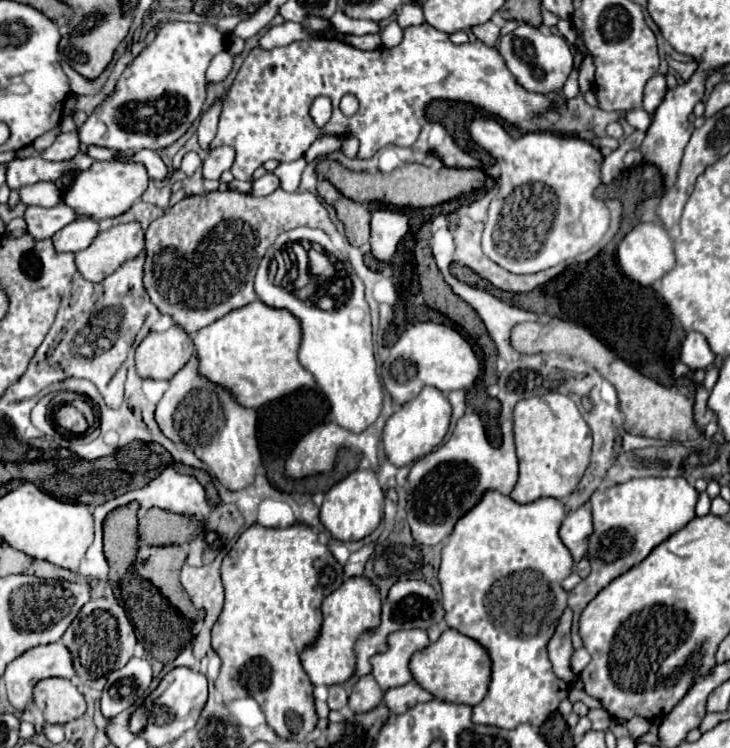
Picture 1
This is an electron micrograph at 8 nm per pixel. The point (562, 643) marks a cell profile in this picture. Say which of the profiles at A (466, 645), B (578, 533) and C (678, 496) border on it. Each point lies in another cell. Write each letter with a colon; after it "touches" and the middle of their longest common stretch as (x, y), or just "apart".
A: apart
B: apart
C: touches (570, 627)

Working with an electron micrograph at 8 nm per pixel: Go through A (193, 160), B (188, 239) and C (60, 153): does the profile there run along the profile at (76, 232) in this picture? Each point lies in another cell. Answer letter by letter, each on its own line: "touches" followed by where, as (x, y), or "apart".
A: apart
B: apart
C: apart

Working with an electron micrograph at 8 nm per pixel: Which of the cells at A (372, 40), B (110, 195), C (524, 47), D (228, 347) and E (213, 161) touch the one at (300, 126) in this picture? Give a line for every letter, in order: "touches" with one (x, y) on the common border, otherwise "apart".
A: touches (357, 47)
B: apart
C: touches (516, 80)
D: apart
E: touches (230, 147)

